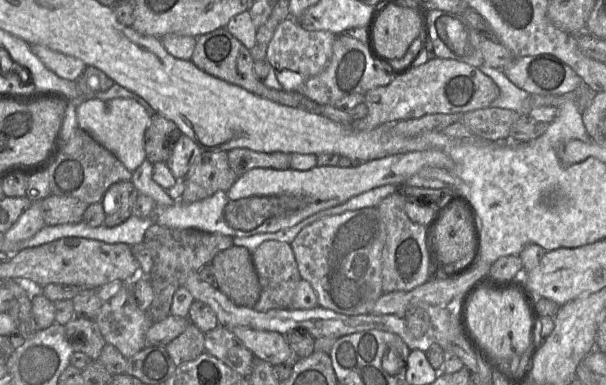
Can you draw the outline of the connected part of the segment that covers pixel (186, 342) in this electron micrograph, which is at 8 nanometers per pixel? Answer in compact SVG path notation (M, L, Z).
M190 322L184 332L165 346L176 366L196 359L205 351L204 336L205 333Z

